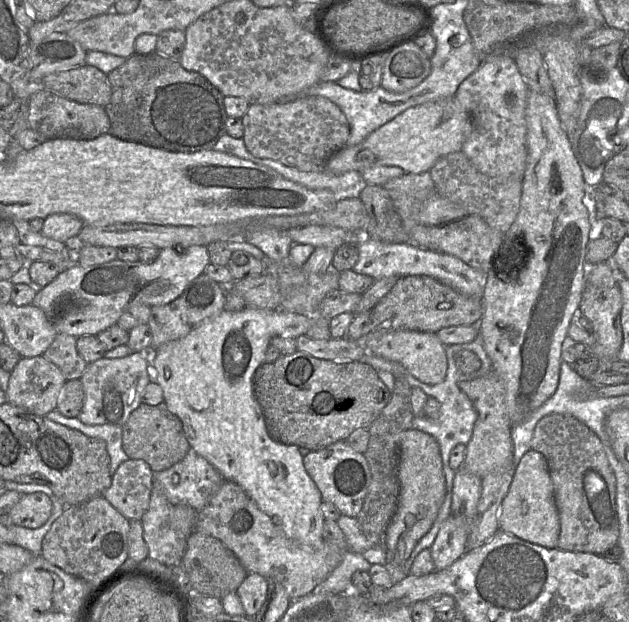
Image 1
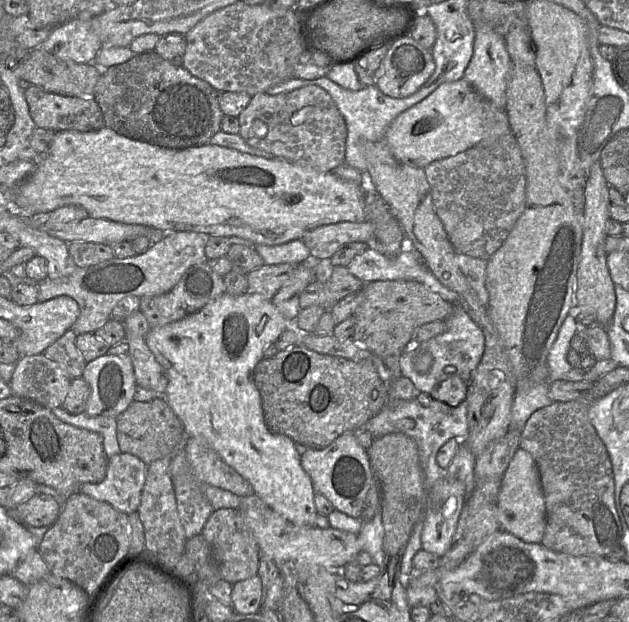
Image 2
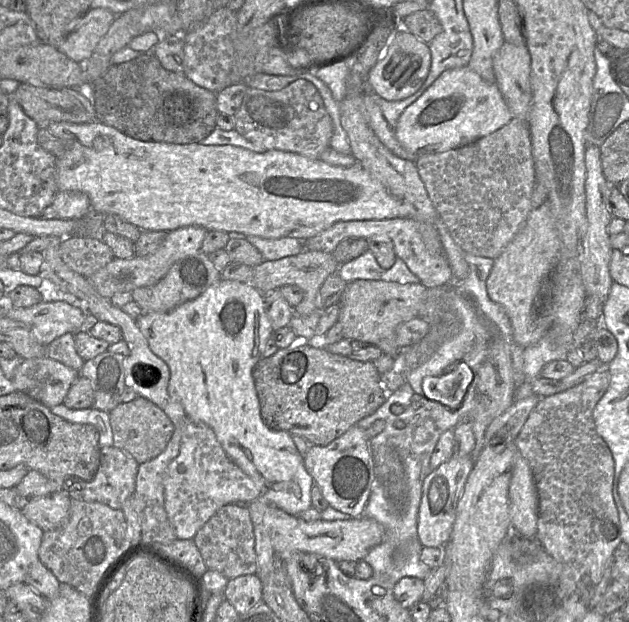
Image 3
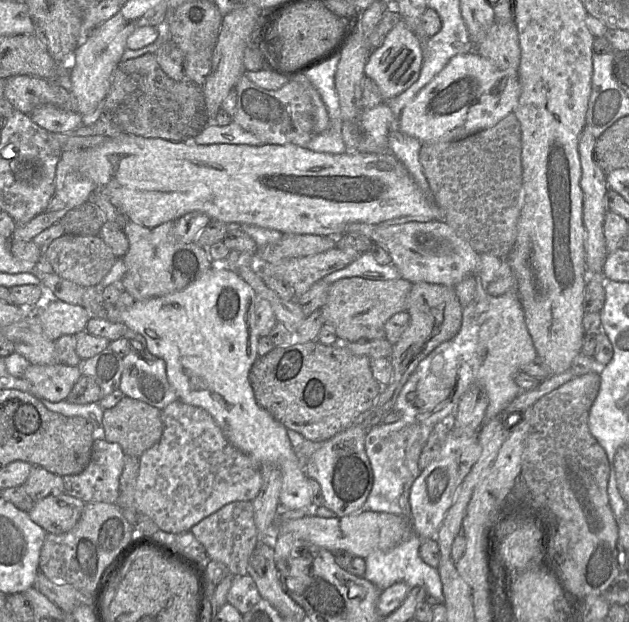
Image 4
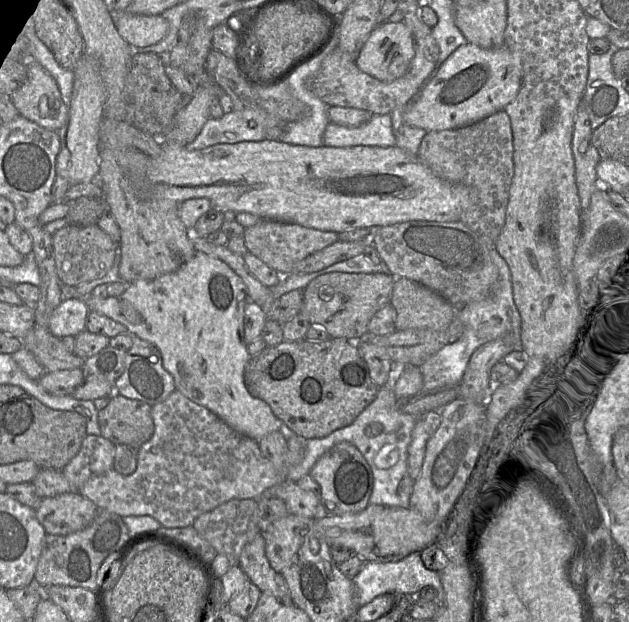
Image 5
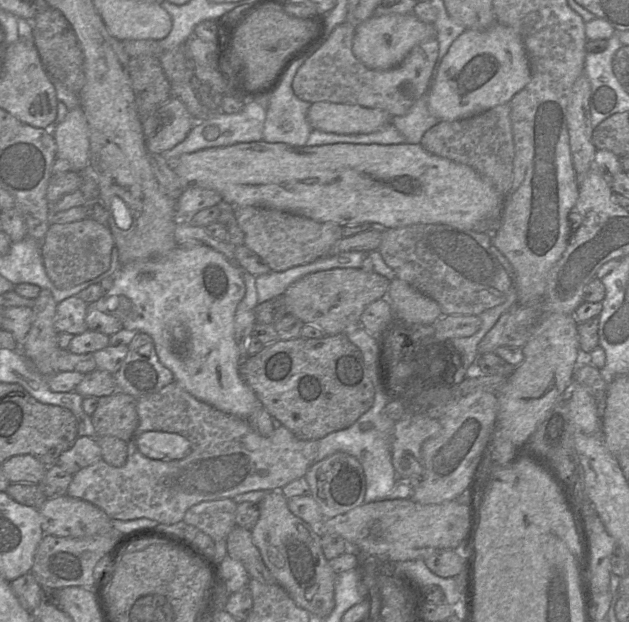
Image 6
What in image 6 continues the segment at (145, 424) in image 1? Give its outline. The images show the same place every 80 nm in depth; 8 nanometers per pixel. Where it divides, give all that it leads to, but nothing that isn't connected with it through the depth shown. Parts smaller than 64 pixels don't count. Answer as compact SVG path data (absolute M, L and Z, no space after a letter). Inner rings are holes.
M119 391L99 398L91 415L96 436L116 437L128 443L139 423L136 406L137 399Z

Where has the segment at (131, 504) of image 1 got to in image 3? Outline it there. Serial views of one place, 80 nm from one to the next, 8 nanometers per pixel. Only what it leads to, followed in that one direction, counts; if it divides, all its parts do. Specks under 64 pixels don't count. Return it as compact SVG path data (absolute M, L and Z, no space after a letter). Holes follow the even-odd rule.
M110 446L100 449L100 465L95 477L84 481L77 477L65 478L61 491L68 493L71 499L84 502L99 502L112 509L122 509L123 503L133 495L136 487L136 478L139 464L128 453Z

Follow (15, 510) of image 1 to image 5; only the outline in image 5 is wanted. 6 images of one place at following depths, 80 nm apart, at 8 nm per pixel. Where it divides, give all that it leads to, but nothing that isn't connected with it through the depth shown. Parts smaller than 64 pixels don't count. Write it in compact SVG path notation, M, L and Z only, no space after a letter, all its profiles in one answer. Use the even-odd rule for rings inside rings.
M78 492L43 498L35 509L36 517L47 534L68 535L89 526L97 506Z

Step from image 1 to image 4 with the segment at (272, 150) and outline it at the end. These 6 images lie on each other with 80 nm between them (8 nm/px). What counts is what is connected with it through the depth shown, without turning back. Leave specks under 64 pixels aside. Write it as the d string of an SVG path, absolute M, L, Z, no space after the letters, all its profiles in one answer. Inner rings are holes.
M246 74L234 90L237 104L233 120L244 130L257 136L263 144L294 144L306 148L309 141L329 126L326 106L314 86L302 76L292 77L279 90L266 90L251 82Z

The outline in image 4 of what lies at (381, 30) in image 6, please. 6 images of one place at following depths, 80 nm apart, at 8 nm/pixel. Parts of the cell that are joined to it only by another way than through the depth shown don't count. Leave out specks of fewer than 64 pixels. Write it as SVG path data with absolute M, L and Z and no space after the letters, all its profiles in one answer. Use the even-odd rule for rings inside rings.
M402 21L386 36L377 49L371 52L364 71L379 88L385 100L391 100L409 89L420 77L424 61L422 41Z

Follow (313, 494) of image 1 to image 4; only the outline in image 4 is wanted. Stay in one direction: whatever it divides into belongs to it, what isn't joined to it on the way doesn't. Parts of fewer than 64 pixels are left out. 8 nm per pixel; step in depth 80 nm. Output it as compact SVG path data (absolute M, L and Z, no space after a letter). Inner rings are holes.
M218 264L181 291L135 301L131 307L118 311L121 323L142 335L148 351L164 360L168 382L180 401L205 410L235 448L253 457L261 465L272 464L280 469L282 486L279 504L287 509L311 511L311 488L306 469L289 440L287 428L257 404L249 382L250 368L259 357L257 346L260 336L256 330L254 309L256 299L252 288L237 273Z

